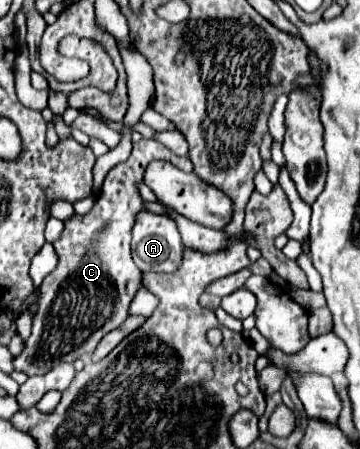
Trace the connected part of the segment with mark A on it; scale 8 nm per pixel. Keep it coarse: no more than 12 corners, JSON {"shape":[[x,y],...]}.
{"shape":[[139,212],[131,250],[143,272],[171,274],[183,260],[175,222]]}

